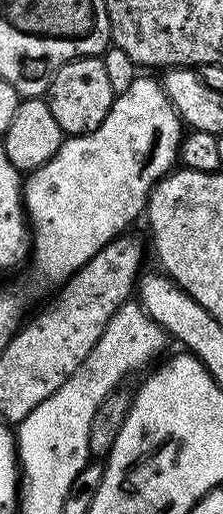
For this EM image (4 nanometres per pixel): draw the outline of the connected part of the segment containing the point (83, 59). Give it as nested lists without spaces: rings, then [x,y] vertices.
[[[79,56],[54,73],[48,89],[48,103],[52,118],[56,118],[62,133],[67,137],[85,136],[104,122],[108,110],[114,105],[115,95],[104,62],[97,56]]]

